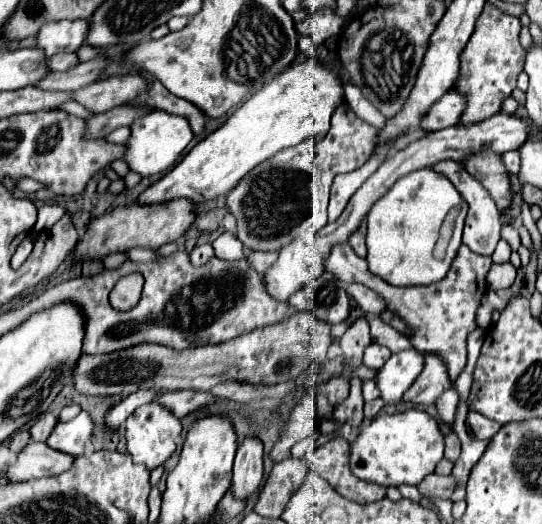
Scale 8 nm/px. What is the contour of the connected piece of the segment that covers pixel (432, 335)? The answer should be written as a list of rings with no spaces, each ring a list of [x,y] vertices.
[[[343,243],[345,247],[334,245],[325,261],[325,271],[333,273],[335,277],[347,281],[347,283],[363,283],[365,287],[373,289],[387,301],[387,311],[397,313],[405,325],[407,325],[407,339],[411,345],[425,353],[439,353],[443,355],[451,381],[457,379],[457,375],[463,371],[467,361],[467,337],[477,329],[477,309],[481,305],[481,271],[483,271],[483,283],[487,283],[487,271],[491,267],[491,257],[481,257],[477,253],[471,253],[467,245],[461,245],[447,277],[435,285],[409,285],[409,287],[395,287],[387,285],[381,277],[375,277],[367,269],[367,261],[357,257],[349,243]]]

